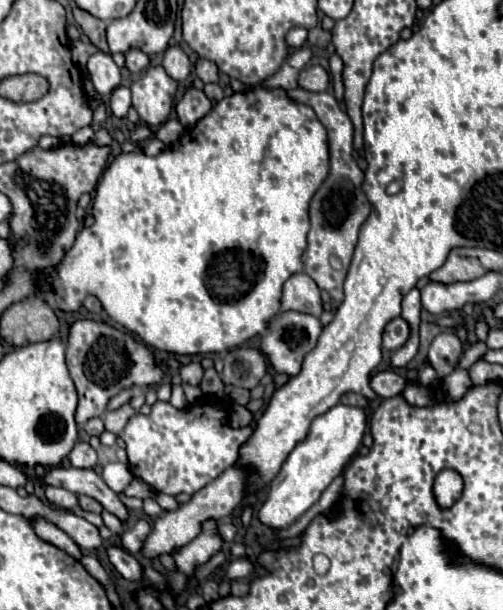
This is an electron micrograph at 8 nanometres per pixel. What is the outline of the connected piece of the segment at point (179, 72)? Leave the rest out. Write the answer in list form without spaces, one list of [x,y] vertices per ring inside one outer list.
[[[179,46],[167,48],[167,52],[163,56],[163,68],[175,82],[183,82],[191,74],[191,62]]]

